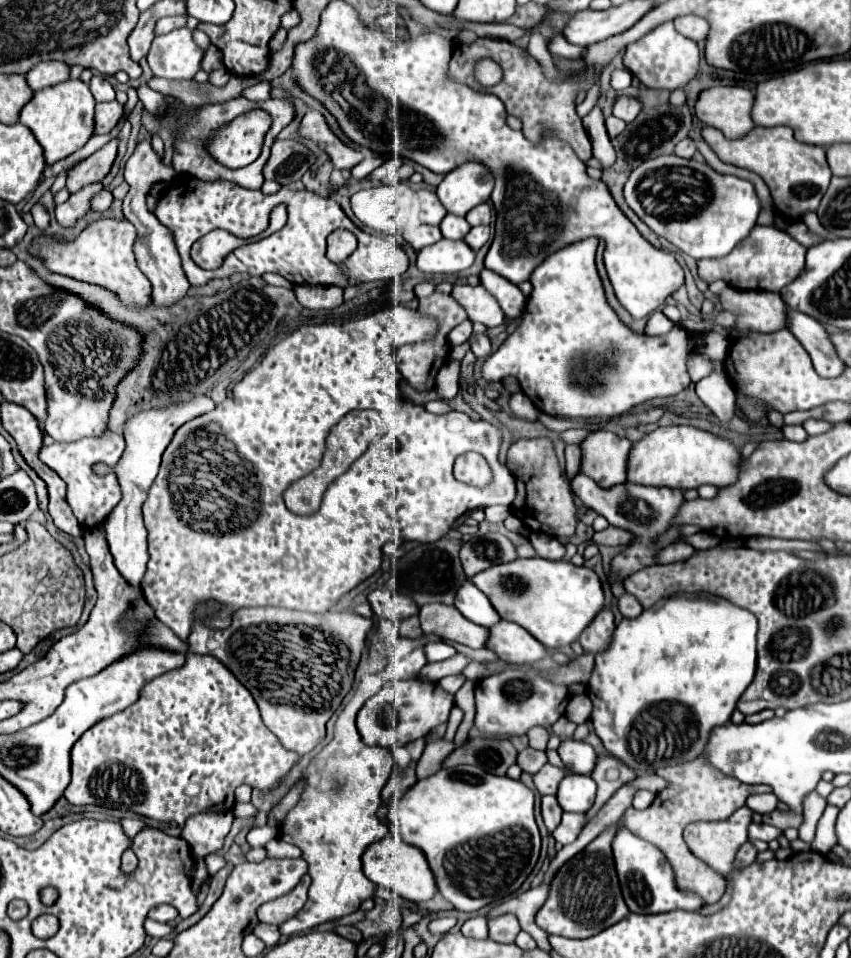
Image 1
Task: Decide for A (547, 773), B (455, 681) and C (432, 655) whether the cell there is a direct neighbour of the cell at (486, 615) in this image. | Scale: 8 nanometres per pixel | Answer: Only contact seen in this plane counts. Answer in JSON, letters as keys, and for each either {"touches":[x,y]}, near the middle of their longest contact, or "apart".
{"A":"apart","B":"apart","C":"apart"}

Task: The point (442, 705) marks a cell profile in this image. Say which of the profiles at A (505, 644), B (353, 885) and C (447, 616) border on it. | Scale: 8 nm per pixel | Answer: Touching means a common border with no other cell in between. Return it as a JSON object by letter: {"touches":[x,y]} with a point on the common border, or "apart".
{"A":"apart","B":{"touches":[357,727]},"C":"apart"}

